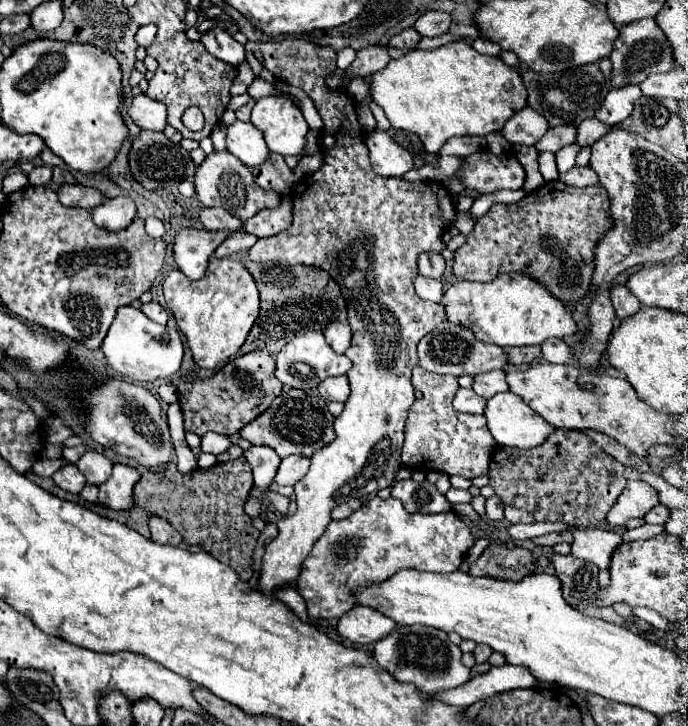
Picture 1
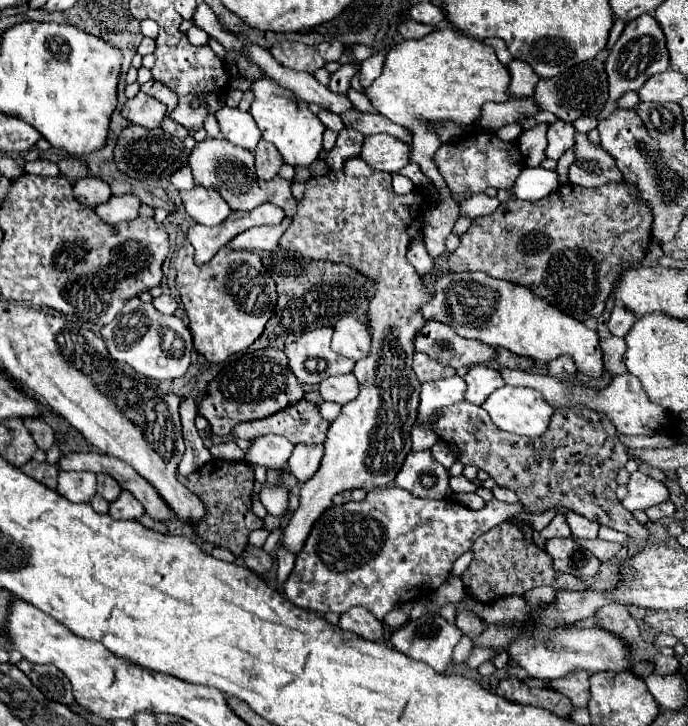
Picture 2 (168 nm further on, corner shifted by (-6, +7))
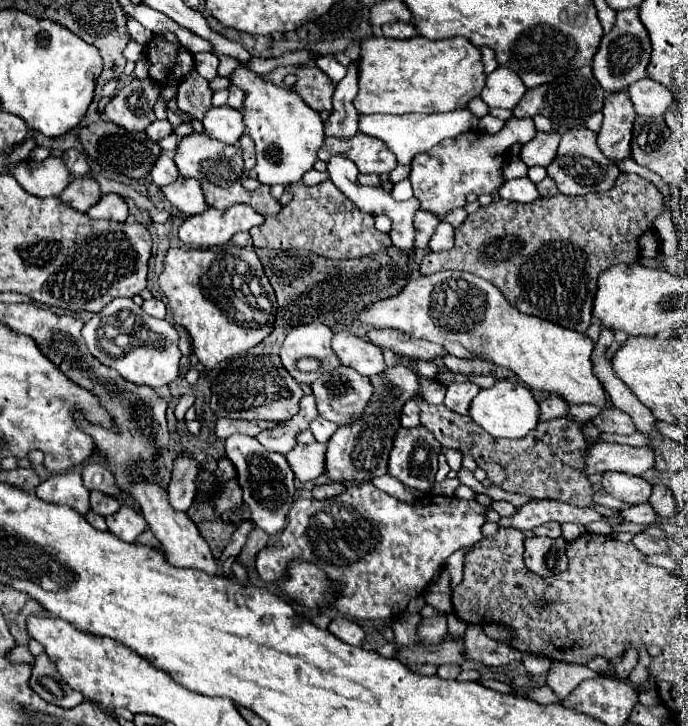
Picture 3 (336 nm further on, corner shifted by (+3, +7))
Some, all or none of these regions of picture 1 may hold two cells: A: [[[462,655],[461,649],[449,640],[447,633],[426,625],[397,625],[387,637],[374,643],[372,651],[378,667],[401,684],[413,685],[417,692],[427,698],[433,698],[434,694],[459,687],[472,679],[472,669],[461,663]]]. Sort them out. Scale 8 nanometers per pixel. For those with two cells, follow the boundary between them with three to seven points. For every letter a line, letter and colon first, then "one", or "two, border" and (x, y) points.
A: one

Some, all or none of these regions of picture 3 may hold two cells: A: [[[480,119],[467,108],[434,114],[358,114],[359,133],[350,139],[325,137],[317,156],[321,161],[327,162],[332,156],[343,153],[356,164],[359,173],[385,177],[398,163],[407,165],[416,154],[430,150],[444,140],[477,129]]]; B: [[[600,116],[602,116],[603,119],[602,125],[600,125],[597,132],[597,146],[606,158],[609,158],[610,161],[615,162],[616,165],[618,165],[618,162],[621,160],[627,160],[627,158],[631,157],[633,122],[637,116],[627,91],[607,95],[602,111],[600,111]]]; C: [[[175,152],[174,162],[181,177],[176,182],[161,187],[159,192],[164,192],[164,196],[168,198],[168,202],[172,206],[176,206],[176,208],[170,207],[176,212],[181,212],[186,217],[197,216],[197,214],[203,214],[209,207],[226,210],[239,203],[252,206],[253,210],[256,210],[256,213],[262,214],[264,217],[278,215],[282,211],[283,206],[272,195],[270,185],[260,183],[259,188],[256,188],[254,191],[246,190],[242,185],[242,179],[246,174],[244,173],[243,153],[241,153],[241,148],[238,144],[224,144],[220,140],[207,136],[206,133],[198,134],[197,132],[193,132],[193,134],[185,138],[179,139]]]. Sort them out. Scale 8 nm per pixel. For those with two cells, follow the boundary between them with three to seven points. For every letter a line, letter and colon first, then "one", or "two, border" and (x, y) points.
A: two, border (359, 133), (362, 132), (379, 139), (399, 162)
B: one
C: two, border (181, 177), (192, 177), (199, 184), (204, 200), (209, 206)

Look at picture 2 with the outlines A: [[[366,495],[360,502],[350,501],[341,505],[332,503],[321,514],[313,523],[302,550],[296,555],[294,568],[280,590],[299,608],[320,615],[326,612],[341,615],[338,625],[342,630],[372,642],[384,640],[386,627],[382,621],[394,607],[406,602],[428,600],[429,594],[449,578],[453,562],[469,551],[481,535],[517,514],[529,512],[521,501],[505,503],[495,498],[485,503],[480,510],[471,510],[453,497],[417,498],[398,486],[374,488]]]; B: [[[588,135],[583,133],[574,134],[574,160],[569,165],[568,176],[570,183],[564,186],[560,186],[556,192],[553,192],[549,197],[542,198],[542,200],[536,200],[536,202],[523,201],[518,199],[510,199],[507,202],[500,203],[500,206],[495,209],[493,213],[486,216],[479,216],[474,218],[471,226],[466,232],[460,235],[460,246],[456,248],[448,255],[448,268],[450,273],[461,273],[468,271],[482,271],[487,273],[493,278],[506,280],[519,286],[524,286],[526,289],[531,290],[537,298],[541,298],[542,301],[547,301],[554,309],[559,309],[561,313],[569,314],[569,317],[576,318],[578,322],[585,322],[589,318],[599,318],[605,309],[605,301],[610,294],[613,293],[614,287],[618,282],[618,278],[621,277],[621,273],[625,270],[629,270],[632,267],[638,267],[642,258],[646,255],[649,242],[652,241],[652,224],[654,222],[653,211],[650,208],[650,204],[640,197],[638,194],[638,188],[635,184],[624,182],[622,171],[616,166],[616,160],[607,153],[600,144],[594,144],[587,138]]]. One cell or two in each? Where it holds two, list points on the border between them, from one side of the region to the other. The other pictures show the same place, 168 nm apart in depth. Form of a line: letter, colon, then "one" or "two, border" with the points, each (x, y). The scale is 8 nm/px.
A: two, border (341, 615), (354, 605), (359, 605), (381, 621)
B: two, border (623, 182), (609, 182), (597, 187), (582, 187), (569, 183)

